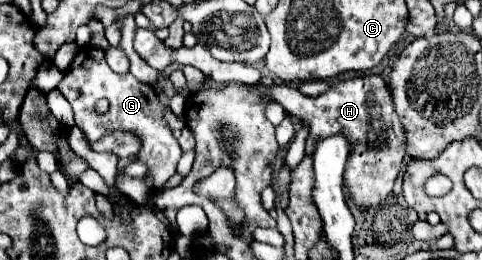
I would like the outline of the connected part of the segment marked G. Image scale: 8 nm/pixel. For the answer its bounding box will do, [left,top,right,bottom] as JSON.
[57,51,181,191]

